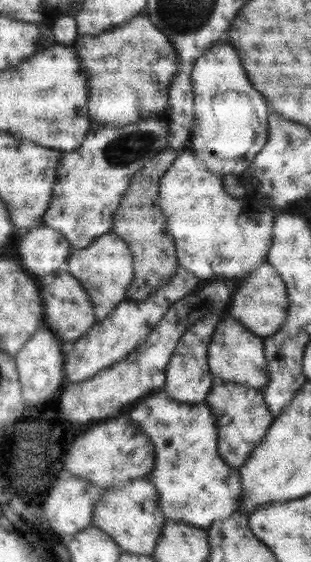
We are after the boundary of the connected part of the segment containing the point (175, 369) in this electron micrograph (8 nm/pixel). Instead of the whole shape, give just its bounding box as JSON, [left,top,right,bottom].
[162,313,221,404]

